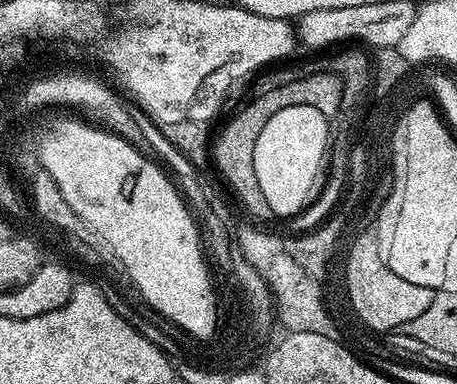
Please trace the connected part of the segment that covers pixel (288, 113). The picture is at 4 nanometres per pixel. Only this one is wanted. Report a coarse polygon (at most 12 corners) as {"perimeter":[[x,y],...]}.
{"perimeter":[[291,105],[263,125],[259,189],[274,216],[306,210],[328,120]]}

